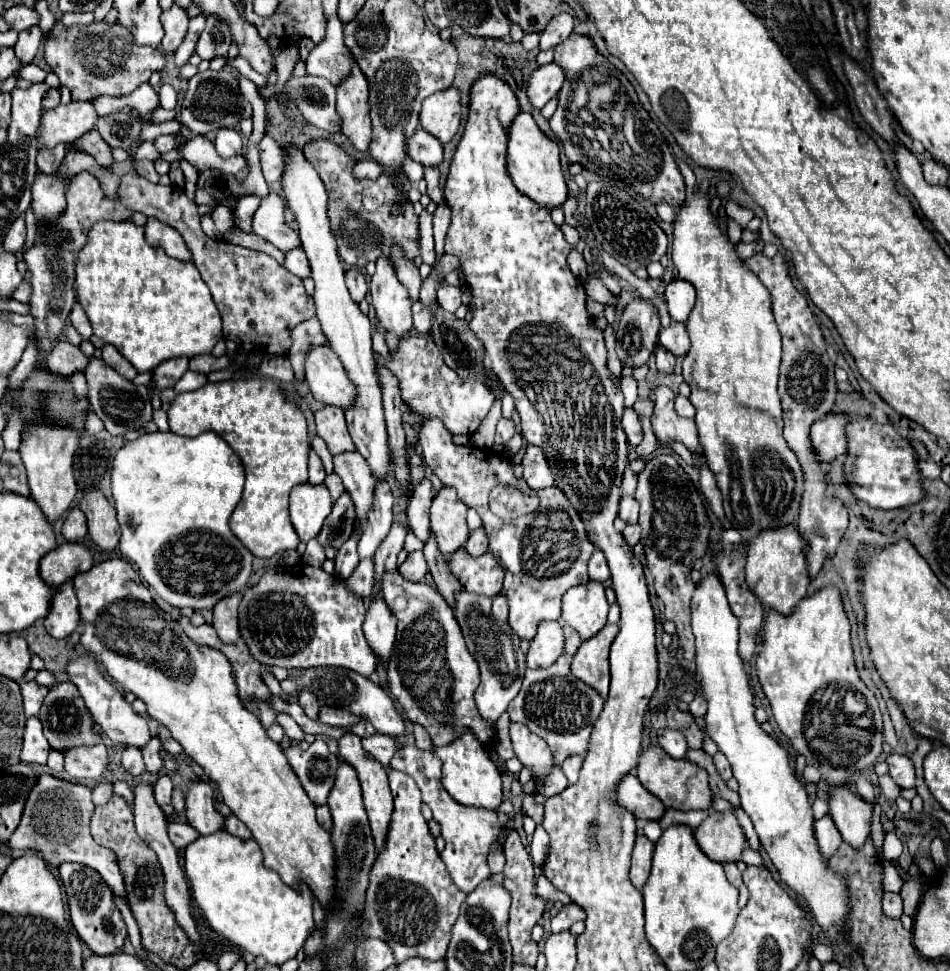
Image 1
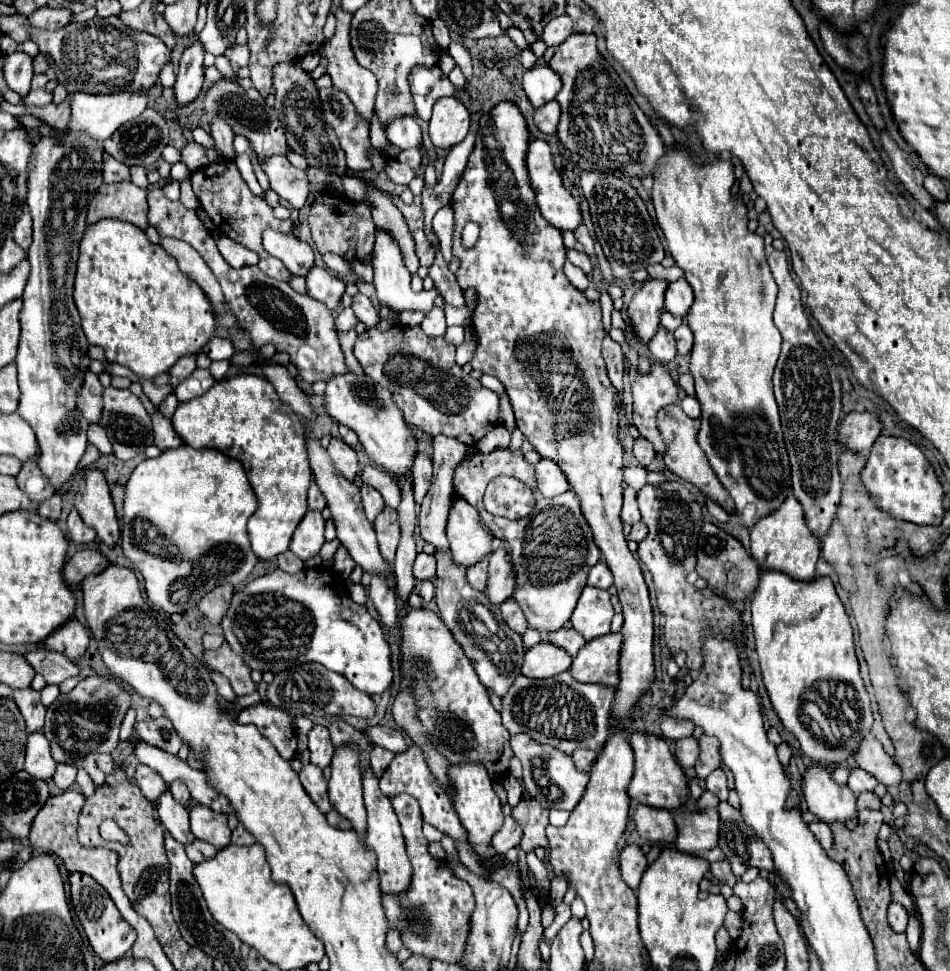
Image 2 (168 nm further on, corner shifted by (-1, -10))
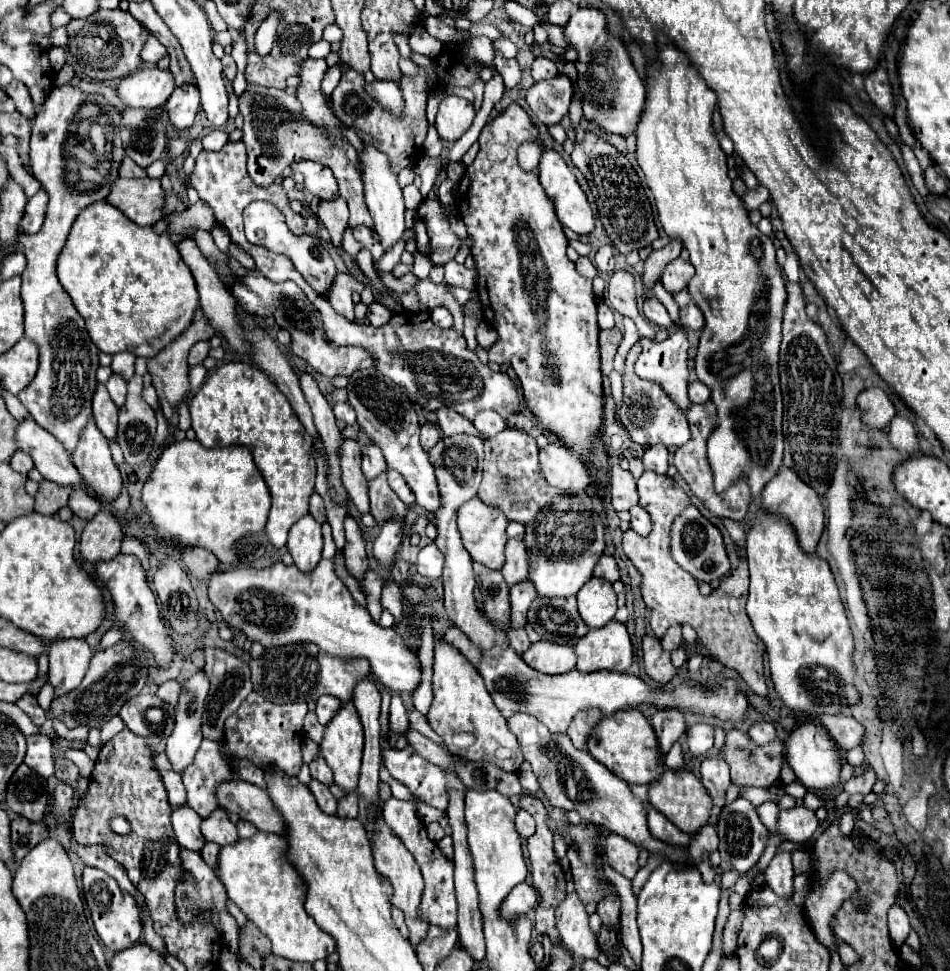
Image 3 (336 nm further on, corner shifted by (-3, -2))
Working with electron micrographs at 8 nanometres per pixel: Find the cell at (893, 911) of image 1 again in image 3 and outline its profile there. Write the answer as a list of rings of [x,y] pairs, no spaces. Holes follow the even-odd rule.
[[[893,905],[893,907],[889,909],[889,933],[893,935],[893,937],[891,937],[893,943],[895,943],[897,947],[901,947],[903,941],[907,939],[909,931],[911,931],[911,925],[909,925],[909,917],[907,917],[905,909],[899,907],[899,905]]]

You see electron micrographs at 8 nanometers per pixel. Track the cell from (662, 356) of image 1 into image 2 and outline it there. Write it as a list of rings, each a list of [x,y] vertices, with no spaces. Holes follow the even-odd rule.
[[[659,325],[655,337],[653,337],[651,343],[649,343],[649,351],[651,351],[651,355],[653,355],[655,361],[659,361],[659,363],[669,363],[669,361],[677,355],[673,333]]]

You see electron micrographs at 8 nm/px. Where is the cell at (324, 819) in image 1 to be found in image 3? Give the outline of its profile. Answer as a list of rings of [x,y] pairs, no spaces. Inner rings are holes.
[[[353,793],[353,795],[345,795],[345,797],[339,801],[337,815],[339,815],[339,817],[357,817],[357,813],[359,813],[357,797],[359,797],[357,793]]]

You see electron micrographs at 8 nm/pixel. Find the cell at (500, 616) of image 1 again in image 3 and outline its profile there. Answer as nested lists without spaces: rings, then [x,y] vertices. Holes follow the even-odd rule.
[[[521,581],[511,587],[509,591],[509,603],[511,603],[511,627],[513,629],[523,629],[527,625],[527,611],[535,599],[535,589],[531,581]]]

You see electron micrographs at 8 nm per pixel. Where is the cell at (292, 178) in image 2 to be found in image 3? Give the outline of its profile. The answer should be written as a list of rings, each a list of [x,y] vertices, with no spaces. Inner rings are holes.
[[[299,161],[299,163],[293,163],[291,169],[301,171],[305,175],[307,193],[319,199],[329,199],[337,193],[337,181],[329,167],[323,167],[321,163],[313,163],[313,161]]]

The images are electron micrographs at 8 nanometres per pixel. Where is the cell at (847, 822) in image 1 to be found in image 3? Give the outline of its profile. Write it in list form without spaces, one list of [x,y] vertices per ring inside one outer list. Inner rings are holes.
[[[807,721],[797,727],[791,737],[785,741],[787,745],[787,759],[793,767],[797,779],[807,789],[833,789],[841,785],[841,753],[835,741],[829,737],[827,729],[815,721]]]

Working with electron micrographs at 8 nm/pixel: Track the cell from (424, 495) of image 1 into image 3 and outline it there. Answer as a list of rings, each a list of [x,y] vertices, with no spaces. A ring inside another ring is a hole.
[[[425,423],[421,427],[421,443],[423,443],[425,451],[431,451],[431,447],[435,447],[435,443],[439,443],[439,439],[441,439],[441,435],[439,435],[439,431],[437,431],[435,425]]]

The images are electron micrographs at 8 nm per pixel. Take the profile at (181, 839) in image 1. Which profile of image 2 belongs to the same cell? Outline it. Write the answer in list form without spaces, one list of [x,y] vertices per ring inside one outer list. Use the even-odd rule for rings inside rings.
[[[199,839],[195,843],[189,843],[189,847],[185,847],[185,849],[187,849],[189,857],[193,859],[193,863],[201,863],[201,861],[205,861],[205,859],[209,859],[209,857],[213,857],[217,853],[217,849],[213,845],[203,843]]]

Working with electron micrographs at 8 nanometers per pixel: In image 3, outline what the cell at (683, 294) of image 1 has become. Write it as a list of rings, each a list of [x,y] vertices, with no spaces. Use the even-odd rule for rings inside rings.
[[[675,259],[665,267],[661,283],[663,283],[665,291],[671,291],[671,295],[677,295],[679,291],[683,291],[689,285],[691,275],[695,275],[691,263],[683,261],[683,259]]]

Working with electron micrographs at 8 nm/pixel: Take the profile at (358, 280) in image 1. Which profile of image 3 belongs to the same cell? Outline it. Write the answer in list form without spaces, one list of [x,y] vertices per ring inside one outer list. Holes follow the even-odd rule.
[[[371,303],[371,305],[367,305],[367,319],[369,319],[369,323],[373,325],[373,327],[381,327],[381,325],[385,325],[389,319],[391,319],[391,311],[385,307],[385,305],[381,305],[381,303]]]

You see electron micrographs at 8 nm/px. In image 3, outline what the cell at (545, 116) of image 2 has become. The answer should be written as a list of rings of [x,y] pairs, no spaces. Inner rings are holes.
[[[557,75],[553,79],[535,83],[525,95],[531,111],[545,125],[557,125],[569,111],[573,99],[571,79],[567,75]]]

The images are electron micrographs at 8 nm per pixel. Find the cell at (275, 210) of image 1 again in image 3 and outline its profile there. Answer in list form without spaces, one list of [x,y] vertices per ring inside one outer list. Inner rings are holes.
[[[257,201],[257,203],[251,203],[245,211],[243,211],[243,219],[245,219],[245,235],[251,243],[257,243],[257,245],[263,245],[275,253],[285,253],[289,255],[289,259],[293,261],[293,265],[297,267],[297,271],[305,277],[305,281],[315,289],[319,291],[319,295],[325,295],[329,285],[333,283],[333,277],[337,273],[335,269],[335,263],[331,259],[331,253],[325,251],[323,247],[323,241],[319,237],[313,237],[313,235],[291,235],[283,215],[267,201]]]

